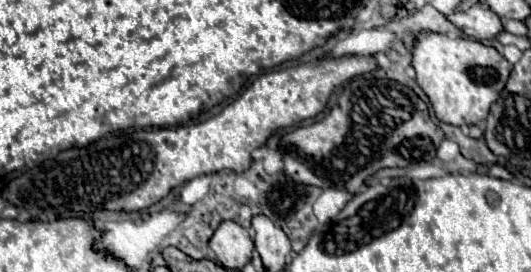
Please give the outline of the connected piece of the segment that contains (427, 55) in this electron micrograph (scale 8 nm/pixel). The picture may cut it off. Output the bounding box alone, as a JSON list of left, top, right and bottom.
[411,30,511,126]

